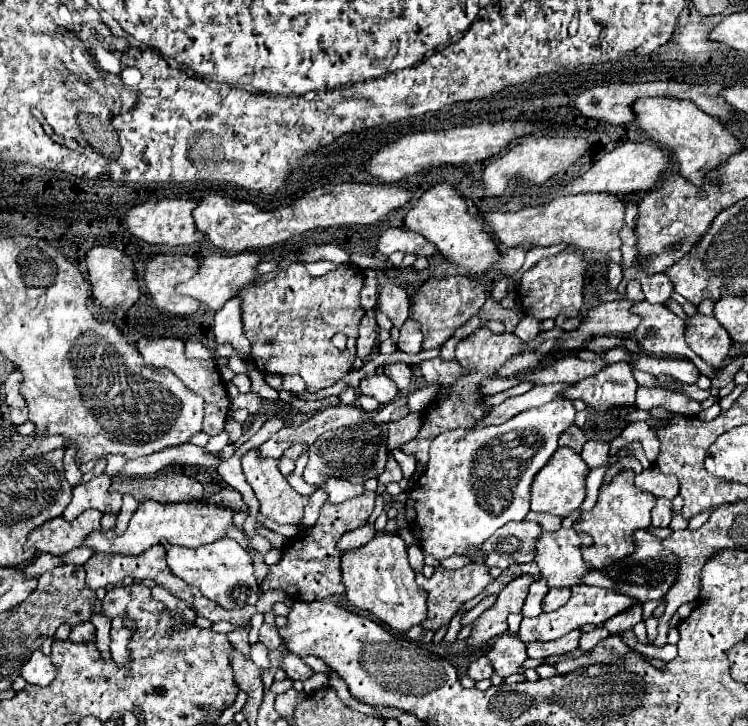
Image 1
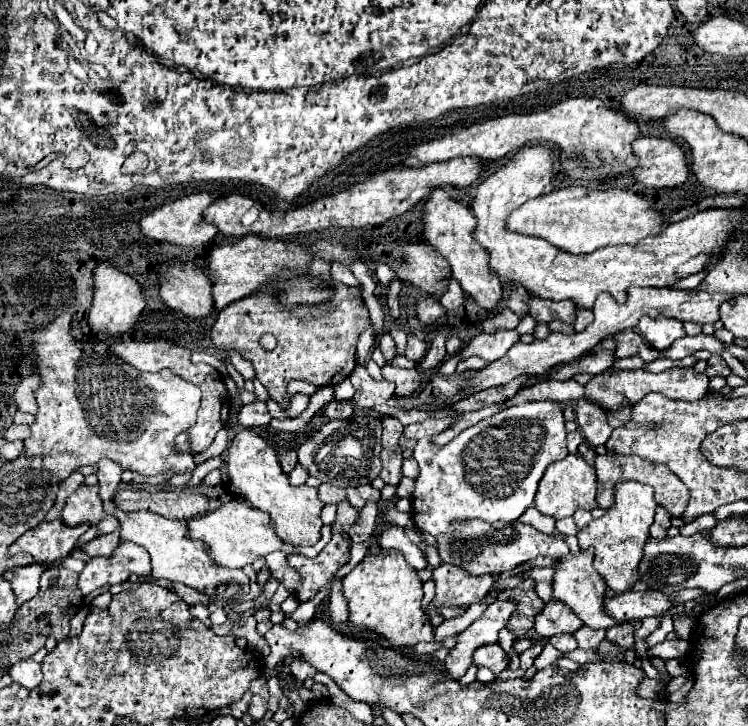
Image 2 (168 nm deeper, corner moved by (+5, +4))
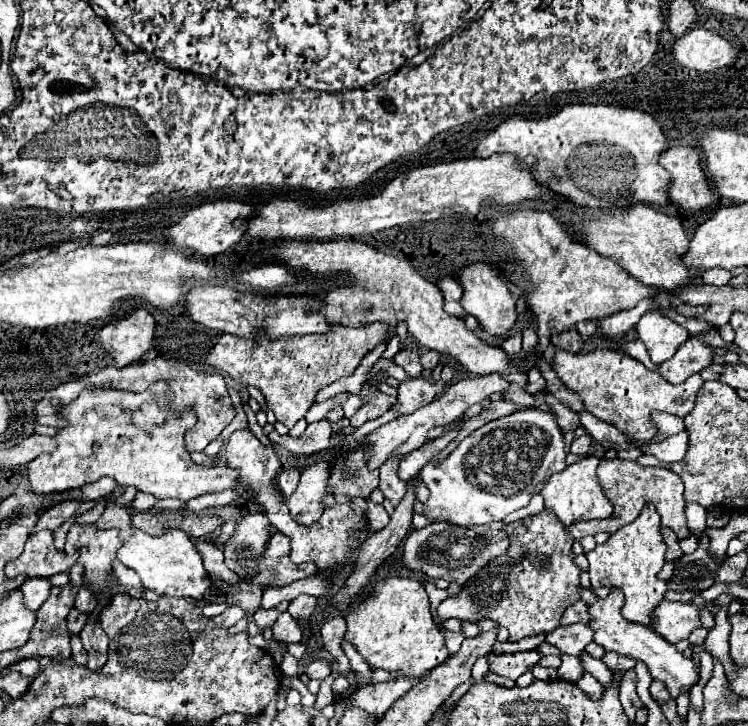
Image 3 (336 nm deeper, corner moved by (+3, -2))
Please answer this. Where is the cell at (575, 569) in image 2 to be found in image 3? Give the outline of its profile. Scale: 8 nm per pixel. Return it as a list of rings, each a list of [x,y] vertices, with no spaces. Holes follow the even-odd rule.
[[[620,588],[610,590],[610,594],[606,598],[598,598],[596,596],[596,602],[588,606],[588,612],[592,616],[588,626],[594,630],[594,642],[600,644],[606,650],[614,650],[618,654],[626,654],[626,656],[632,656],[636,660],[646,662],[652,678],[662,680],[666,684],[666,688],[670,690],[672,698],[676,698],[682,688],[692,688],[692,684],[698,678],[698,670],[694,666],[694,660],[692,658],[684,658],[670,642],[666,642],[652,628],[622,618],[620,606],[622,606],[622,590]]]

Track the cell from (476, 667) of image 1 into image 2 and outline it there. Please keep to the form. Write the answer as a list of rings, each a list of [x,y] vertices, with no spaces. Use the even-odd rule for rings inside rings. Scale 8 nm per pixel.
[[[490,644],[490,646],[480,646],[474,652],[474,664],[476,666],[486,666],[490,668],[496,676],[508,668],[510,658],[508,654],[500,648],[500,644]]]

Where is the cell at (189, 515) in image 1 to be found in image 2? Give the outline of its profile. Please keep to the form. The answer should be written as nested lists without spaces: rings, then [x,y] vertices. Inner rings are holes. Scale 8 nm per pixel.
[[[238,498],[226,502],[214,512],[188,520],[188,538],[204,542],[212,560],[228,568],[244,568],[246,564],[254,564],[258,558],[264,558],[276,550],[284,554],[298,554],[294,546],[286,546],[276,536],[276,528],[272,528],[272,520],[266,512],[260,512]]]

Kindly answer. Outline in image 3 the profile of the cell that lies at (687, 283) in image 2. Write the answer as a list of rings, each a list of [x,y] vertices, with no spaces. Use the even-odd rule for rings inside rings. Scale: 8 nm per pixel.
[[[712,268],[712,270],[708,270],[708,272],[702,276],[702,282],[704,282],[704,284],[712,284],[712,286],[726,286],[730,276],[732,276],[732,274],[730,274],[728,270]]]

